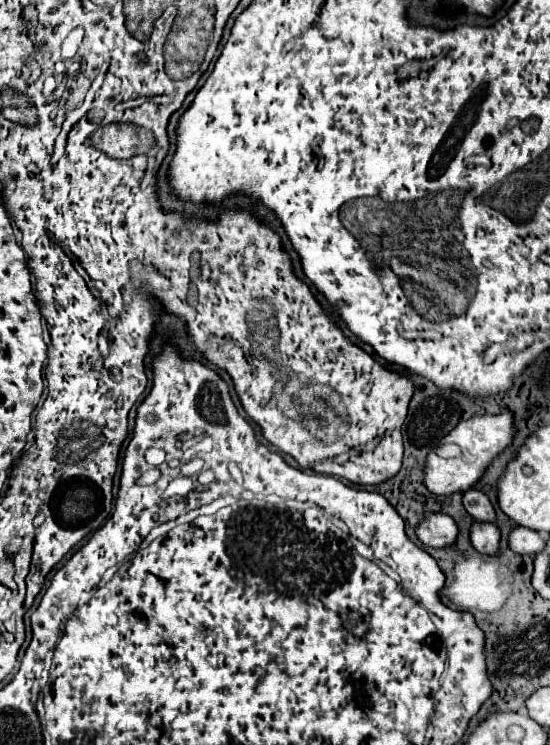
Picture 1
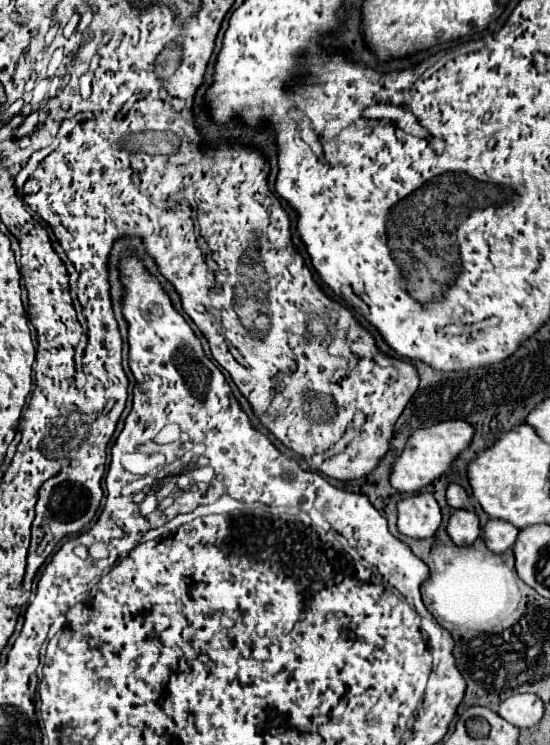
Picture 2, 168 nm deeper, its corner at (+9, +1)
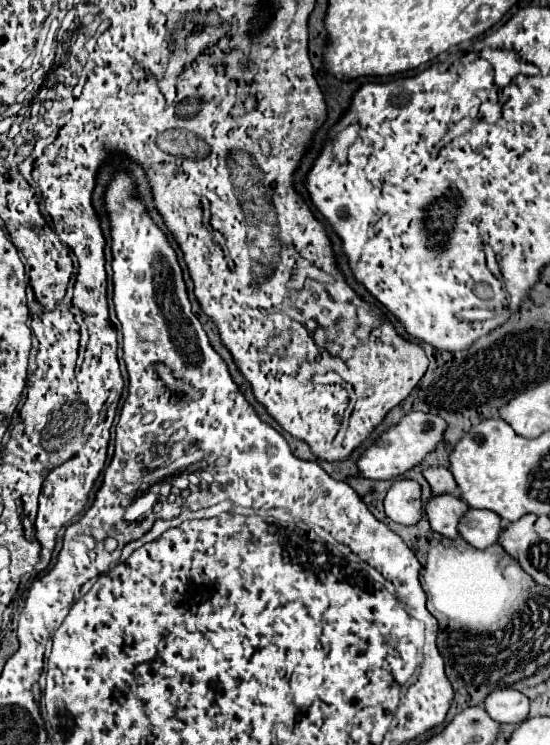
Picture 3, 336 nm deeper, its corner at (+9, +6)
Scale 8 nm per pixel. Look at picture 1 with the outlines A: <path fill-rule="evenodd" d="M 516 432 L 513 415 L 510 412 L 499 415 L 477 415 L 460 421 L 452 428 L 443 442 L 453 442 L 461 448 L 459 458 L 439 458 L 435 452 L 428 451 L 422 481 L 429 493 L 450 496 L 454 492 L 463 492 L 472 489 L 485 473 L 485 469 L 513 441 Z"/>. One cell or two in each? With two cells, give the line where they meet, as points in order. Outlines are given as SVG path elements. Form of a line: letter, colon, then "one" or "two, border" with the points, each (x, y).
A: one

